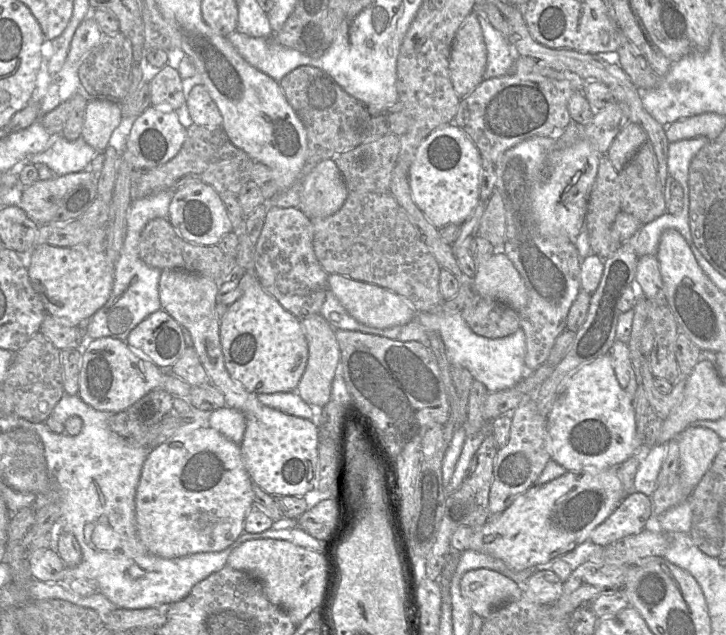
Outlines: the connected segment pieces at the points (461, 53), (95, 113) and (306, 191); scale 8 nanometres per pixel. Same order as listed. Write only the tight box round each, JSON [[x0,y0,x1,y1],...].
[[450,12,487,98],[80,98,121,152],[298,159,348,219]]

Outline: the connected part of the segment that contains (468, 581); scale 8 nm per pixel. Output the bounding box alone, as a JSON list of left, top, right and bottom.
[460,568,522,619]

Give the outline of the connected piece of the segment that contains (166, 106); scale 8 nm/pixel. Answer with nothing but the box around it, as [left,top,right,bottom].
[150,65,185,111]

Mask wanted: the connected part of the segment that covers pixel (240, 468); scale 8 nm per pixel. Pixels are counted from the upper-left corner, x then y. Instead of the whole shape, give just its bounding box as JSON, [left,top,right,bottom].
[135,427,253,558]

